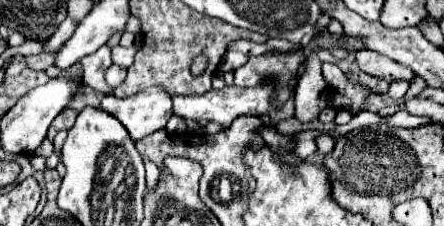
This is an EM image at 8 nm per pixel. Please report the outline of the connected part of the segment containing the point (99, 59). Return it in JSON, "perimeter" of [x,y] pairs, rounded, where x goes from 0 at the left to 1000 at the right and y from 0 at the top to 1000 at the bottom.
{"perimeter":[[[232,199],[196,261],[182,261],[187,288],[187,367],[223,412],[255,412],[255,394],[236,367],[236,314],[250,296],[250,208]]]}

